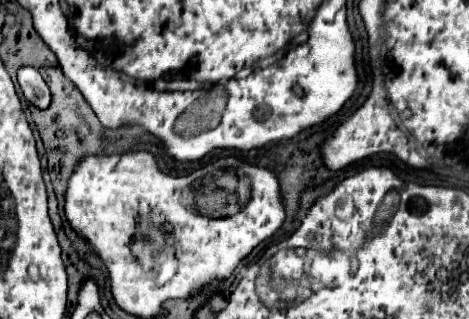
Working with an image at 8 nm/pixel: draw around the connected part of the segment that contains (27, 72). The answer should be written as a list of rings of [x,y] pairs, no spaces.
[[[22,66],[18,70],[18,82],[20,82],[20,88],[22,88],[26,100],[30,100],[38,108],[48,108],[50,90],[48,90],[44,78],[40,76],[40,72],[36,68]]]

